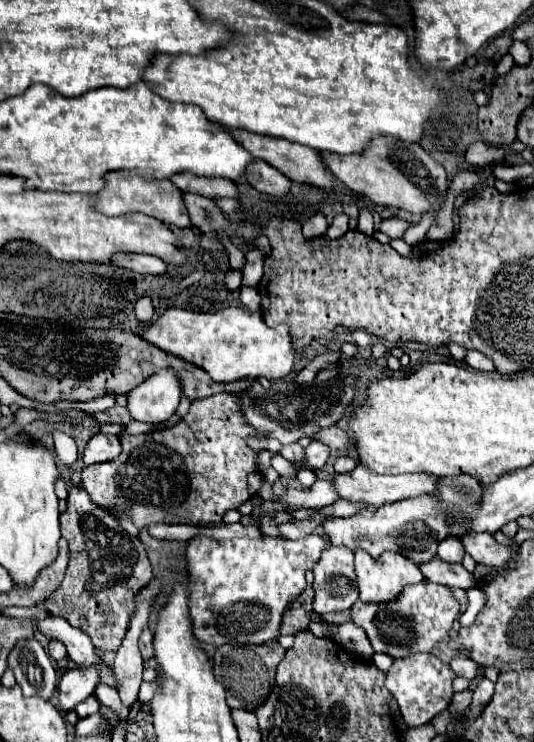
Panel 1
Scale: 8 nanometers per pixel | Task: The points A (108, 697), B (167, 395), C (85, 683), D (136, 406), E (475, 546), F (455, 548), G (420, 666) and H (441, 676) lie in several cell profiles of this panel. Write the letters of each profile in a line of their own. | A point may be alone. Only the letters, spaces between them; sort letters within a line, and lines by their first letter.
A
B D
C
E
F
G H

